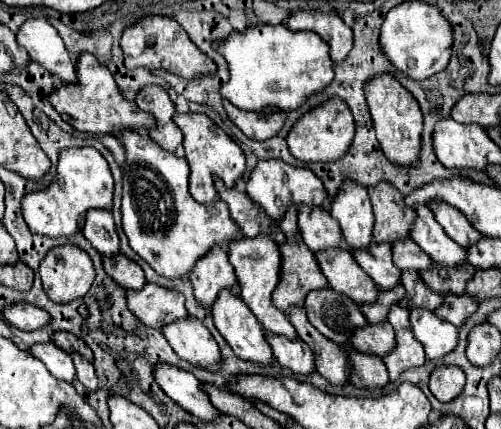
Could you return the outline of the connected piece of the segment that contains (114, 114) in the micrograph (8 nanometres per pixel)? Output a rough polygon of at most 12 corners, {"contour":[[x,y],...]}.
{"contour":[[90,53],[78,59],[78,83],[50,95],[78,131],[120,135],[156,121],[122,95]]}

